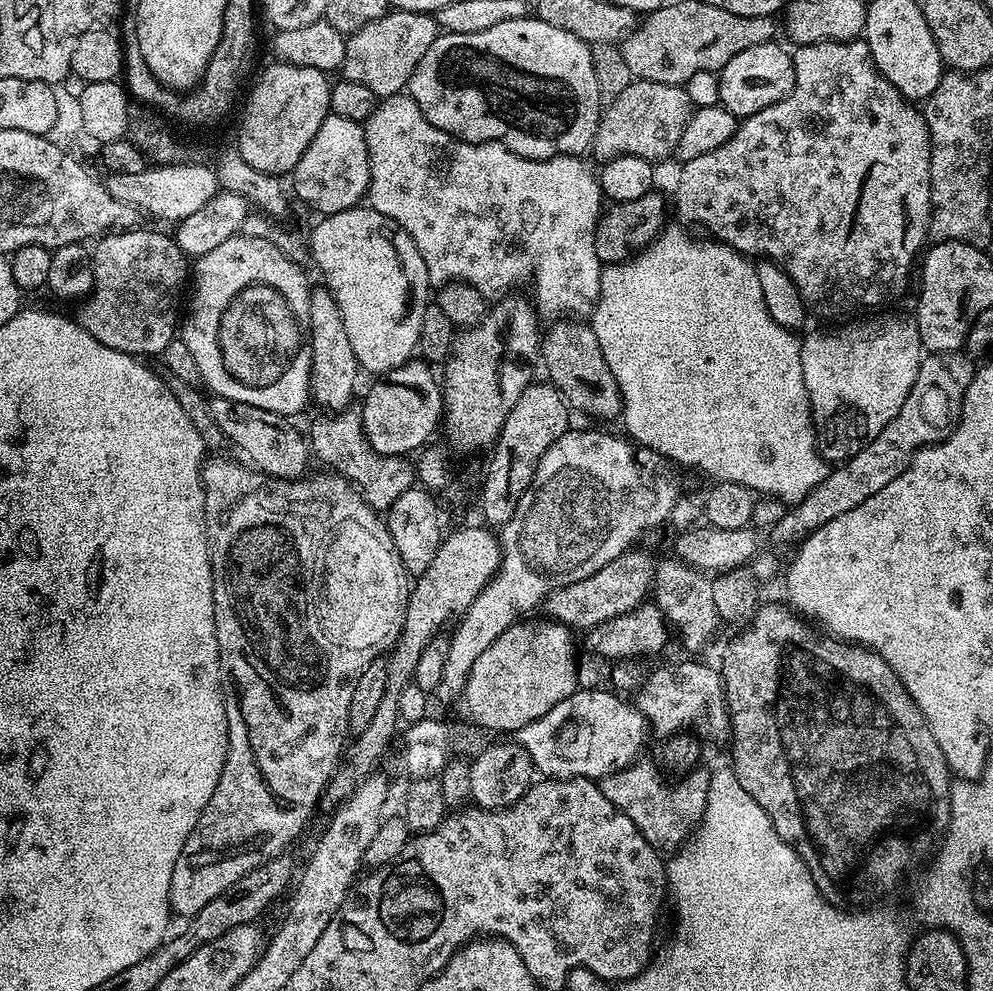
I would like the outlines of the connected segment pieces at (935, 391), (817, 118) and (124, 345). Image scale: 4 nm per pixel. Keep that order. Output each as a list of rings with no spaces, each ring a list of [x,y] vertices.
[[[963,351],[927,353],[920,361],[914,386],[911,387],[911,392],[903,402],[902,408],[898,410],[898,414],[886,424],[883,430],[859,454],[831,469],[826,479],[820,482],[806,498],[800,500],[799,504],[791,505],[786,510],[782,520],[778,520],[772,529],[775,540],[778,542],[795,541],[794,543],[803,541],[805,536],[808,536],[813,530],[824,527],[826,522],[840,517],[856,506],[860,506],[871,495],[878,494],[879,490],[888,486],[894,478],[898,478],[899,474],[905,472],[910,460],[921,448],[943,441],[956,427],[956,423],[960,418],[965,392],[975,376],[976,366],[975,363],[972,364],[971,360],[973,361]]]
[[[863,38],[858,40],[847,40],[846,42],[830,42],[823,40],[817,44],[802,44],[792,52],[792,65],[794,66],[794,86],[790,90],[790,94],[786,98],[782,98],[778,102],[774,102],[774,106],[766,106],[766,110],[758,110],[758,114],[743,117],[736,125],[736,133],[730,138],[730,142],[726,142],[722,146],[718,146],[718,150],[710,150],[710,154],[701,154],[698,158],[690,158],[683,161],[679,165],[680,177],[676,180],[676,204],[680,207],[680,216],[685,220],[683,223],[701,224],[705,228],[707,235],[713,240],[730,246],[734,250],[738,250],[743,256],[749,258],[763,258],[772,260],[782,270],[786,270],[786,274],[794,282],[794,286],[798,286],[798,290],[802,294],[805,305],[809,309],[812,308],[816,312],[821,312],[824,316],[840,316],[843,312],[848,312],[851,308],[876,308],[879,304],[884,304],[887,300],[896,300],[908,288],[908,271],[912,268],[912,263],[917,263],[918,257],[921,255],[922,249],[925,247],[924,239],[927,241],[930,236],[930,225],[932,223],[932,191],[930,190],[930,154],[932,153],[932,145],[928,142],[928,123],[924,120],[923,111],[913,101],[907,100],[896,87],[889,82],[884,75],[876,69],[874,58],[868,49],[868,43]]]
[[[140,227],[113,230],[99,237],[100,245],[91,253],[92,291],[79,305],[78,322],[110,350],[156,358],[177,339],[180,295],[185,295],[190,280],[190,260],[169,233],[147,232]]]

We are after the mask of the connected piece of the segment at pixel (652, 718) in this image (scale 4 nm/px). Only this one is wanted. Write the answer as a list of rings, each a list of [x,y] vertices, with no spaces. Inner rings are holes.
[[[688,658],[685,664],[676,664],[673,668],[658,668],[654,672],[649,671],[643,684],[635,693],[634,705],[648,721],[651,731],[667,738],[673,733],[691,729],[696,736],[708,740],[727,741],[732,734],[732,723],[728,717],[728,707],[724,697],[724,679],[715,667],[708,664],[695,664],[695,659]]]

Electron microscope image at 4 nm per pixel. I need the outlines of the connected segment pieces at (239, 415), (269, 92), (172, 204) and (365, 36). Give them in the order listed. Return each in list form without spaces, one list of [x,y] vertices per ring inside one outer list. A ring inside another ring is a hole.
[[[214,396],[209,399],[210,414],[214,422],[222,430],[225,439],[236,444],[246,457],[260,471],[274,476],[279,480],[298,480],[309,471],[310,444],[298,429],[292,425],[293,421],[276,412],[262,410],[261,407],[250,406],[249,403],[234,402]]]
[[[272,62],[272,65],[261,74],[260,81],[253,86],[252,93],[244,104],[244,117],[240,120],[238,151],[245,162],[254,170],[264,171],[279,178],[291,173],[292,168],[298,166],[298,158],[306,154],[306,146],[310,146],[314,134],[318,134],[318,126],[322,126],[324,119],[330,115],[331,89],[332,84],[325,73],[306,66]]]
[[[209,165],[145,166],[141,172],[109,175],[106,183],[118,202],[135,208],[137,213],[149,212],[160,220],[171,222],[185,220],[194,210],[206,206],[218,191],[215,171]]]
[[[389,10],[385,16],[362,26],[347,37],[344,55],[343,79],[362,82],[377,98],[401,95],[407,89],[408,79],[414,74],[422,54],[430,50],[438,35],[435,15],[426,12]]]

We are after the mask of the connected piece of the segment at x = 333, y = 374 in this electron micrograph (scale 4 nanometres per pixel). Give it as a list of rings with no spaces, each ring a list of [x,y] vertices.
[[[323,286],[313,287],[310,291],[310,350],[312,351],[312,387],[310,396],[329,413],[345,411],[356,392],[356,372],[358,365],[354,358],[354,350],[350,346],[350,337],[346,334],[346,326],[342,314],[338,310],[338,302],[334,302],[334,294]]]

